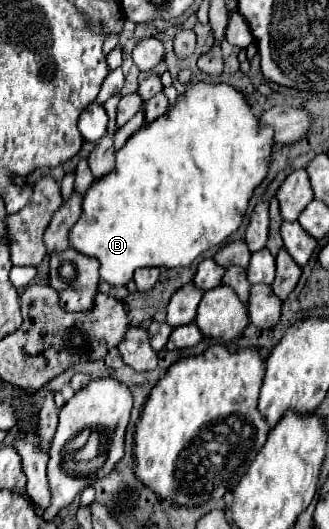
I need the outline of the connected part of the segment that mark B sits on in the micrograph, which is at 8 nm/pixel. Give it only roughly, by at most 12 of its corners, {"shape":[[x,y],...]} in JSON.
{"shape":[[191,85],[91,183],[69,245],[127,285],[239,229],[273,131]]}

